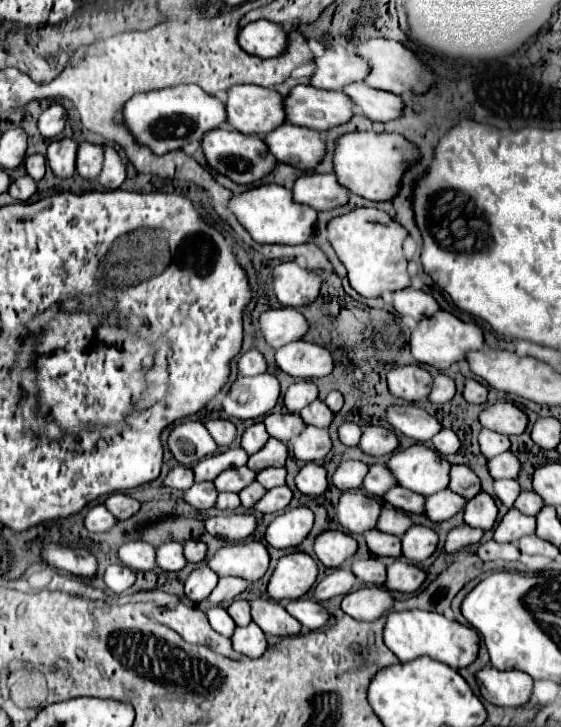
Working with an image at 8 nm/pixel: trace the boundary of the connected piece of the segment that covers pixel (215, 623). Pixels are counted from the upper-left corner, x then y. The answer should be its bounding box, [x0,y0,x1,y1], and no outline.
[207,607,237,637]

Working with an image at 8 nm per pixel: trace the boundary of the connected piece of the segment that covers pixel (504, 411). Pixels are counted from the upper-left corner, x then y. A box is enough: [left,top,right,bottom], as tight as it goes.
[479,401,527,435]

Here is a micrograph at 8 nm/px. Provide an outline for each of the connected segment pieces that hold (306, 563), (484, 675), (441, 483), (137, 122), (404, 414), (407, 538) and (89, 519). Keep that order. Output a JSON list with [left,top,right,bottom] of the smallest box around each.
[[267,553,317,601],[477,667,533,707],[387,443,451,497],[121,85,225,155],[387,405,441,443],[403,525,439,563],[85,505,117,533]]

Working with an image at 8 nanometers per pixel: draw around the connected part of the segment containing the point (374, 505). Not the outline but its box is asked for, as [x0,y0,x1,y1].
[337,491,381,535]

